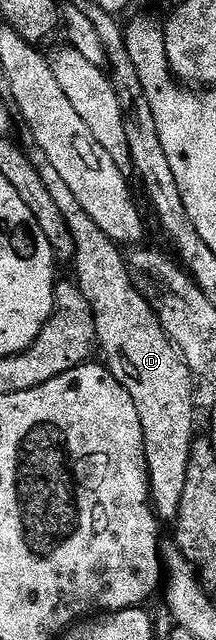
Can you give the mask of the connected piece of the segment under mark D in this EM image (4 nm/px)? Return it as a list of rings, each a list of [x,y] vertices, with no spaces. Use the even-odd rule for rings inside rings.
[[[23,132],[20,144],[30,154],[30,161],[40,171],[44,187],[52,195],[68,231],[74,240],[72,268],[78,272],[76,284],[94,313],[94,325],[98,329],[96,342],[103,353],[104,364],[112,375],[132,395],[136,411],[140,415],[142,443],[146,450],[146,470],[150,476],[150,499],[159,522],[177,522],[181,500],[184,499],[184,483],[188,479],[188,459],[196,436],[194,430],[194,381],[188,363],[164,331],[154,308],[135,289],[130,277],[127,258],[118,242],[96,225],[92,215],[84,211],[76,195],[72,195],[68,183],[60,177],[60,171],[52,167],[48,155],[35,144],[33,133]]]

